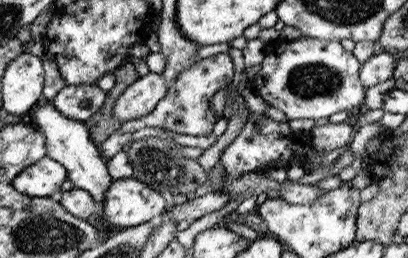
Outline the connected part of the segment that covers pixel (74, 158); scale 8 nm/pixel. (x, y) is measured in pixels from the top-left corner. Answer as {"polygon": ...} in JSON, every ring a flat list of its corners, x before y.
{"polygon":[[47,99,36,107,32,125,43,133,46,148,45,156,62,164,67,173,68,181,72,183,74,188,87,191,97,204,96,212,100,213,105,191,112,179,108,175,106,161,99,156,99,150,92,143,84,122,64,117,57,109,52,107,51,99]]}

